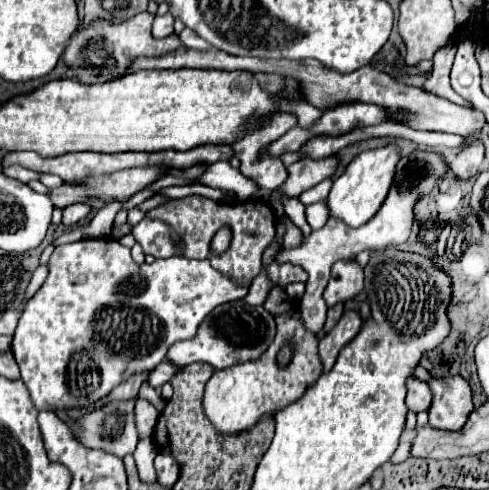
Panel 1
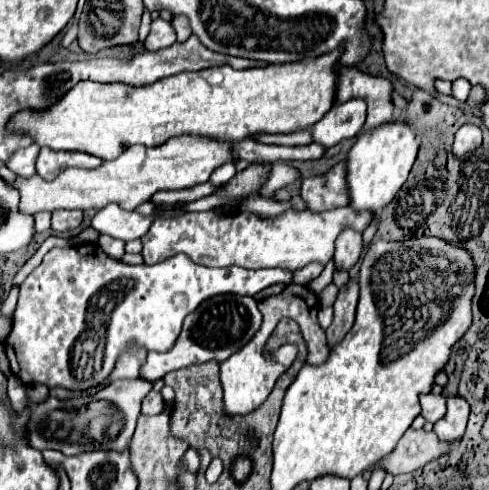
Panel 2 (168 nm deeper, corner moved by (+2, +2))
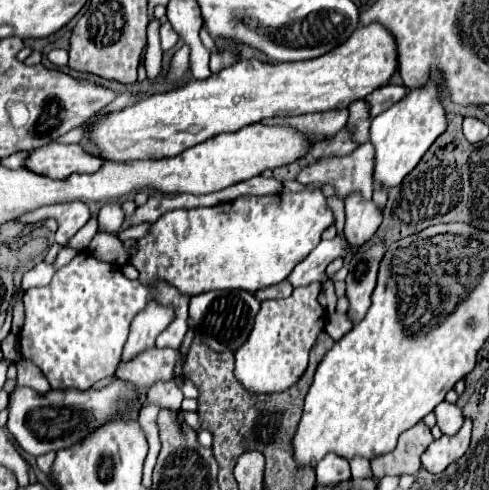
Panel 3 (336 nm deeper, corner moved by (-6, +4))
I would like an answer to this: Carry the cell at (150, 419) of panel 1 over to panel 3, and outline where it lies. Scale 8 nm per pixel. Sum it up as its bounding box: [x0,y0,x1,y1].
[148,380,184,410]

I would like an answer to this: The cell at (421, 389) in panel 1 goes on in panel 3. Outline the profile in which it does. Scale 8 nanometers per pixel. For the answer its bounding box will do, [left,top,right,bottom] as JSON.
[434,402,464,436]

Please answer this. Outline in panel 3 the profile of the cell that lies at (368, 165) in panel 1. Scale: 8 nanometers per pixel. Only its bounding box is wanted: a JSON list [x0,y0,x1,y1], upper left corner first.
[370,80,446,186]

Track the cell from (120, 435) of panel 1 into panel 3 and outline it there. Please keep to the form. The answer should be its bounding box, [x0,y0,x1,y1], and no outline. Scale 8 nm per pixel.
[8,380,138,456]

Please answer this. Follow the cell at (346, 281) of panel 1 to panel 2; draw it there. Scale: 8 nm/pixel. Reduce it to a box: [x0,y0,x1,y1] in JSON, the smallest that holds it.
[334,232,362,270]

